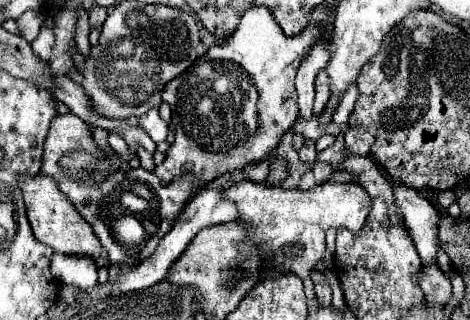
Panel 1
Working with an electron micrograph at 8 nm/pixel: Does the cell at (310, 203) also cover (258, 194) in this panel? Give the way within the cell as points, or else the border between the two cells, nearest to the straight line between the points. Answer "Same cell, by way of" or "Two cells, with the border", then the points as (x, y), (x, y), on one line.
Same cell, by way of (282, 209)

